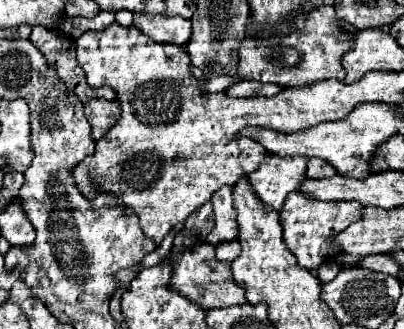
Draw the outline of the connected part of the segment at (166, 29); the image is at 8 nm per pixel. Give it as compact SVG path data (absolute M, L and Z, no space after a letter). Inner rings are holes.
M134 16L136 26L156 42L184 46L190 40L192 28L188 20L168 16Z

